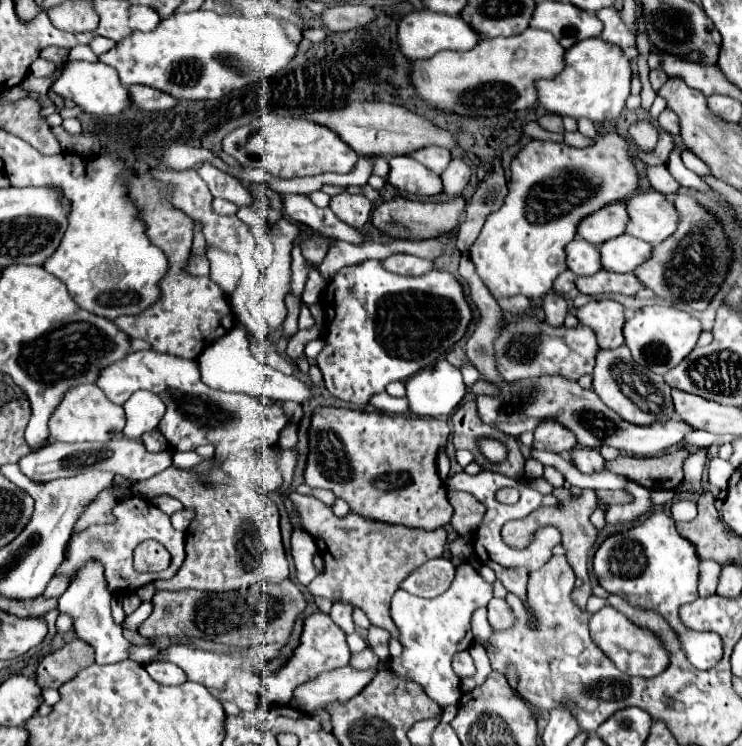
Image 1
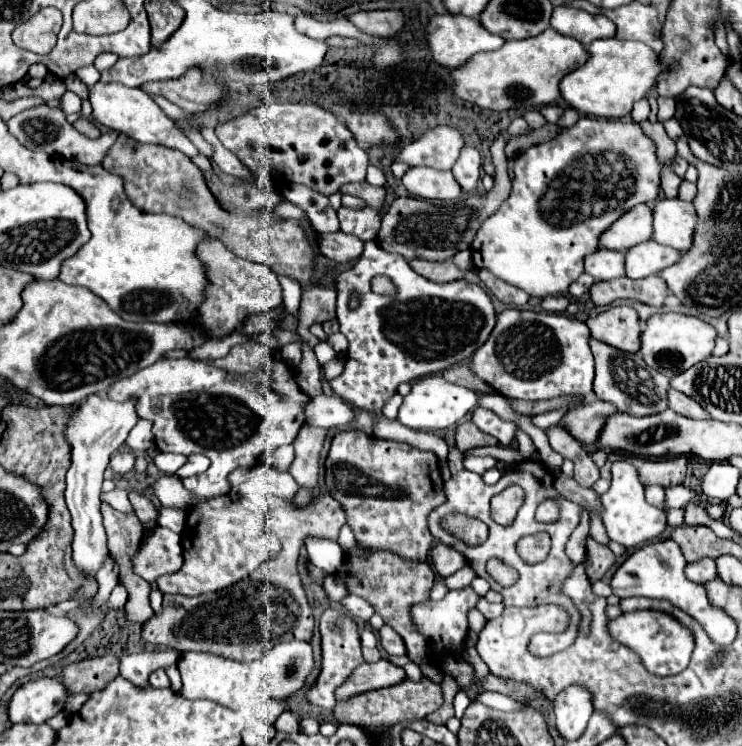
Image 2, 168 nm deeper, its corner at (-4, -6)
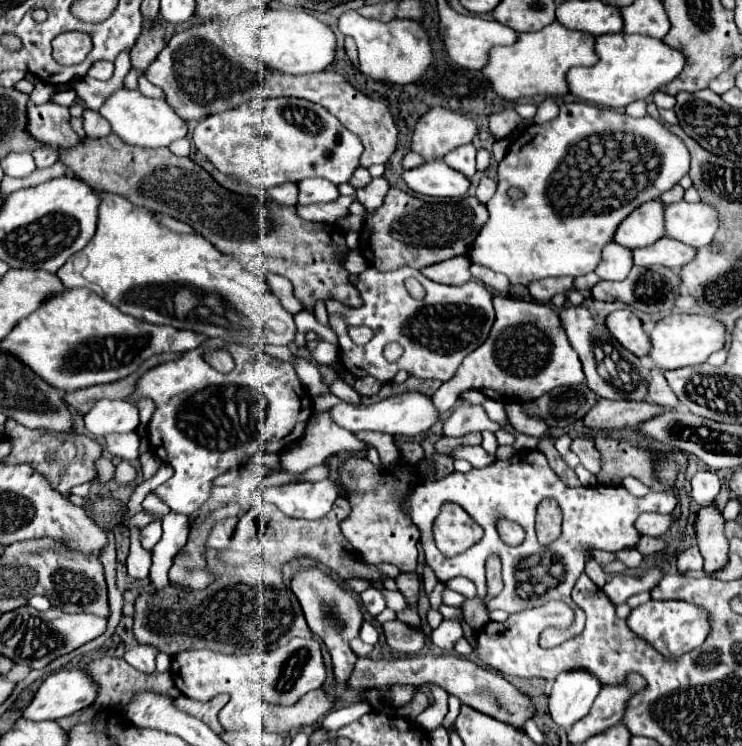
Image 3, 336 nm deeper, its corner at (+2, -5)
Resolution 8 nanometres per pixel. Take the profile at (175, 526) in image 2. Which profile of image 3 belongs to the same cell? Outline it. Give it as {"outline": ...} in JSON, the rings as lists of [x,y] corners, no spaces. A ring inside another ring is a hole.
{"outline":[[[156,518],[146,528],[142,528],[142,532],[140,532],[142,546],[148,548],[148,550],[152,550],[152,546],[160,540],[160,536],[162,536],[162,518]]]}

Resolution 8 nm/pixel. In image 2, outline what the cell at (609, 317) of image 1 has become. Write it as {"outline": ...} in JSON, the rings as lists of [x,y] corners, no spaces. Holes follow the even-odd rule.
{"outline":[[[610,307],[586,321],[592,337],[622,349],[626,353],[640,351],[640,319],[632,307]]]}

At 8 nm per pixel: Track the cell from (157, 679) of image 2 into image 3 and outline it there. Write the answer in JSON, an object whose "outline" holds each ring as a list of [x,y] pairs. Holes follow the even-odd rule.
{"outline":[[[140,644],[140,646],[132,648],[132,650],[128,650],[128,652],[124,654],[124,660],[126,660],[130,666],[134,666],[136,670],[140,670],[140,672],[144,672],[144,674],[152,674],[152,672],[156,672],[156,664],[154,664],[156,654],[158,654],[158,650],[156,650],[154,646],[144,646],[144,644]]]}

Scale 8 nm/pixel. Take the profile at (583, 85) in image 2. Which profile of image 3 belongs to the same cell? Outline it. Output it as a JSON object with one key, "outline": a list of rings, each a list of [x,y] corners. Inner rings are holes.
{"outline":[[[604,34],[594,44],[598,62],[592,68],[572,68],[566,74],[570,94],[598,108],[622,110],[628,104],[648,98],[660,86],[672,82],[684,68],[684,56],[662,40],[642,34]]]}

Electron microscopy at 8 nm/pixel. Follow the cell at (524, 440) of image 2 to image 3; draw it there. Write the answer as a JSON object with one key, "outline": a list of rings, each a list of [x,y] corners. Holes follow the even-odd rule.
{"outline":[[[488,398],[488,402],[484,402],[482,406],[484,406],[486,414],[488,414],[488,416],[490,416],[494,422],[498,422],[498,424],[510,424],[510,422],[508,422],[508,418],[506,418],[504,404],[502,404],[502,402]]]}

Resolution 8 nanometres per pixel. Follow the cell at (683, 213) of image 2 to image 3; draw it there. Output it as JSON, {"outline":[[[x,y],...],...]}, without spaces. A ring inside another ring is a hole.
{"outline":[[[680,200],[664,208],[664,230],[668,238],[702,248],[712,242],[718,230],[718,216],[712,206]]]}

